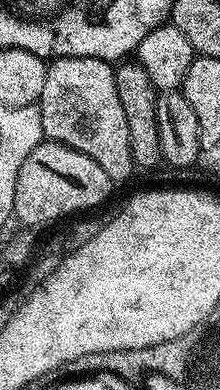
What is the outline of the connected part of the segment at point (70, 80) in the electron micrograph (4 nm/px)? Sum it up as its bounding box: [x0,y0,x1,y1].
[39,57,135,182]

